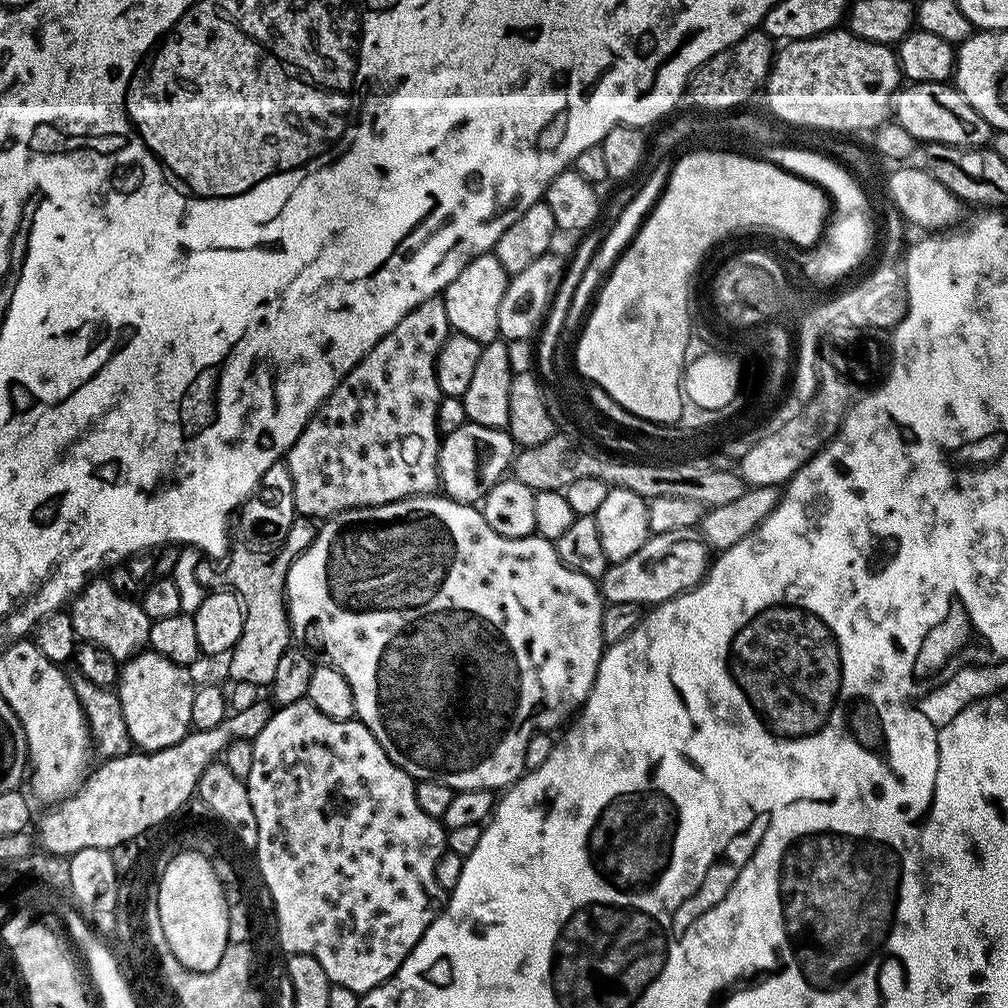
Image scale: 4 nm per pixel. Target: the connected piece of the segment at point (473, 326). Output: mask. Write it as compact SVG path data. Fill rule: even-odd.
M496 255L475 256L442 293L449 329L466 338L474 338L474 342L481 346L497 340L500 336L498 306L502 302L502 294L506 294L509 279L510 274L502 262L498 262Z

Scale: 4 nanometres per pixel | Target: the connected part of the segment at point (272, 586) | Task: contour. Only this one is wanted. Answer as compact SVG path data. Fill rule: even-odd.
M297 515L296 520L290 526L290 534L286 534L286 542L276 552L255 552L245 546L237 543L229 551L224 564L224 580L229 589L239 596L244 603L244 625L242 626L242 638L232 648L228 660L228 672L233 677L235 683L250 682L257 686L271 685L274 678L274 670L278 670L278 658L290 647L290 629L288 626L288 605L286 603L286 593L284 583L286 574L290 566L296 561L296 556L302 554L310 546L310 542L316 536L317 525L309 517Z

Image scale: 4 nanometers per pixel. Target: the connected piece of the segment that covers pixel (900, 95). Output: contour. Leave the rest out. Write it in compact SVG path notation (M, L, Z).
M951 83L914 84L901 87L892 97L892 112L895 123L906 130L917 142L925 144L950 144L953 148L983 148L991 141L994 130L962 98L962 94Z

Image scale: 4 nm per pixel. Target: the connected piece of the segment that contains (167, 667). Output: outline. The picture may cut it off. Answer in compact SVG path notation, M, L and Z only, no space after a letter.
M141 650L135 656L123 661L118 668L118 695L122 714L126 722L126 730L130 734L133 745L142 752L157 752L166 746L174 746L182 737L187 736L192 728L190 710L194 706L194 694L197 685L192 684L192 676L187 667L170 662L170 658L162 658L162 654L151 650Z

